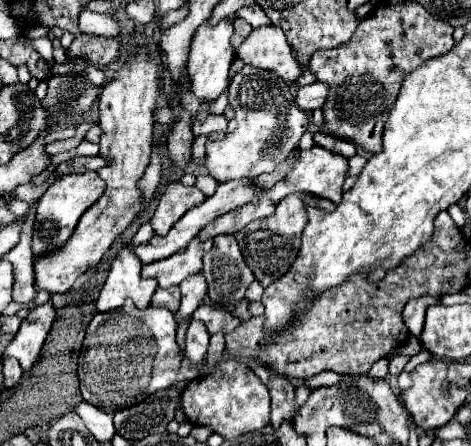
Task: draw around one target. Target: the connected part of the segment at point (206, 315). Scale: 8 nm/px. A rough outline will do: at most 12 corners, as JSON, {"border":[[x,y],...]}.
{"border":[[203,304],[193,318],[211,334],[233,332],[241,320],[219,304]]}

